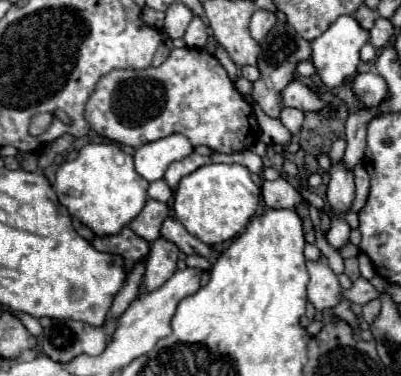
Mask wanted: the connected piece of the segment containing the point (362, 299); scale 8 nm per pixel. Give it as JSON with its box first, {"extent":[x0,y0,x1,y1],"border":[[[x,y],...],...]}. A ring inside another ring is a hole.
{"extent":[341,277,379,305],"border":[[[359,277],[359,279],[353,283],[353,287],[351,287],[351,289],[341,291],[341,297],[343,297],[343,299],[349,299],[351,303],[365,305],[365,303],[369,303],[371,299],[377,299],[377,297],[379,297],[379,293],[375,291],[375,287],[373,287],[367,279]]]}

